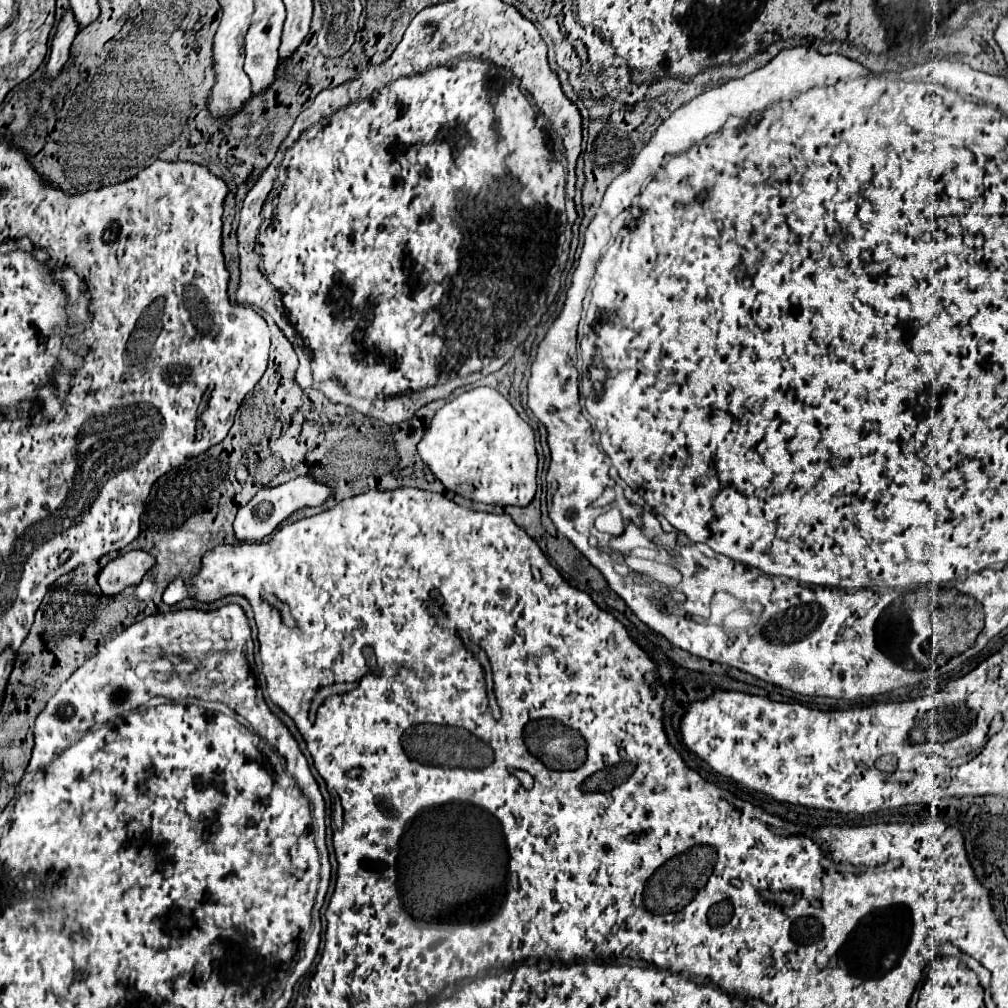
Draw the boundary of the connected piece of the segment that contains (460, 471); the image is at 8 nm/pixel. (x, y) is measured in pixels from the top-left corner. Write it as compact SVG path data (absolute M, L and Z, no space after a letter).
M491 387L465 391L443 405L419 441L417 453L449 491L455 491L465 499L485 505L499 503L525 507L535 497L535 433L511 403Z

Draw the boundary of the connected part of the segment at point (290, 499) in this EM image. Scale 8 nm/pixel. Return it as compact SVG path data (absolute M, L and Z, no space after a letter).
M301 477L287 481L277 487L263 487L257 491L257 495L239 509L235 517L235 537L237 541L259 541L261 537L267 537L281 521L285 521L293 511L297 511L299 505L321 505L331 495L331 489L327 485L321 485L313 481L311 477Z

